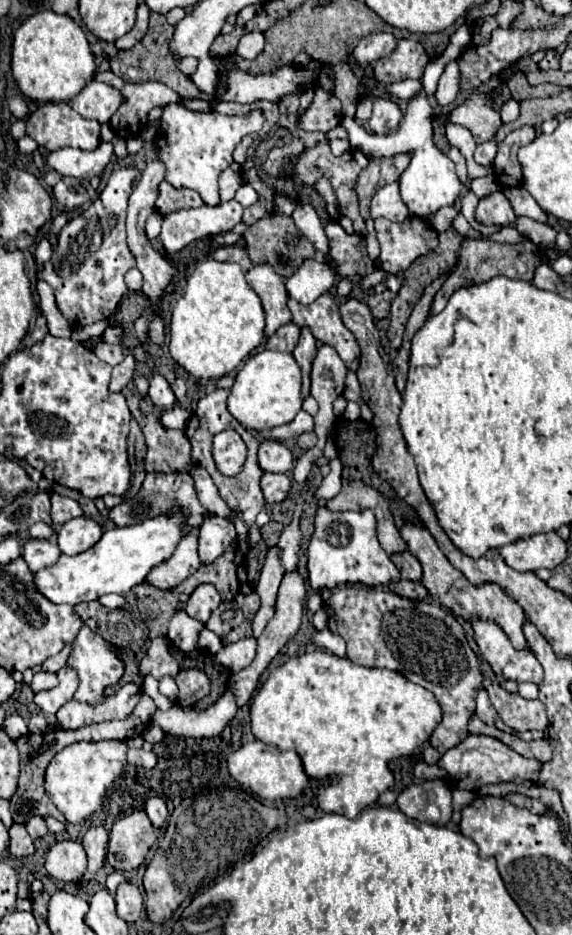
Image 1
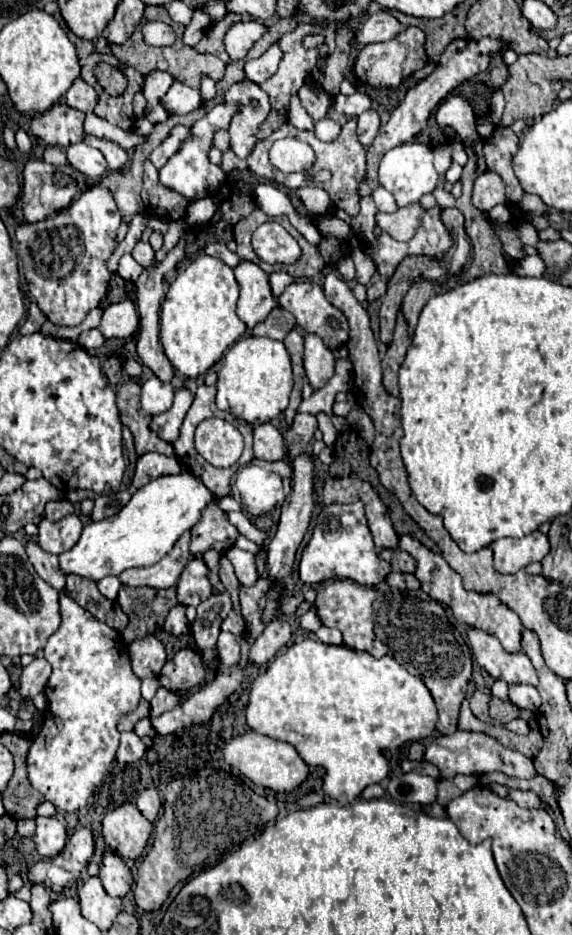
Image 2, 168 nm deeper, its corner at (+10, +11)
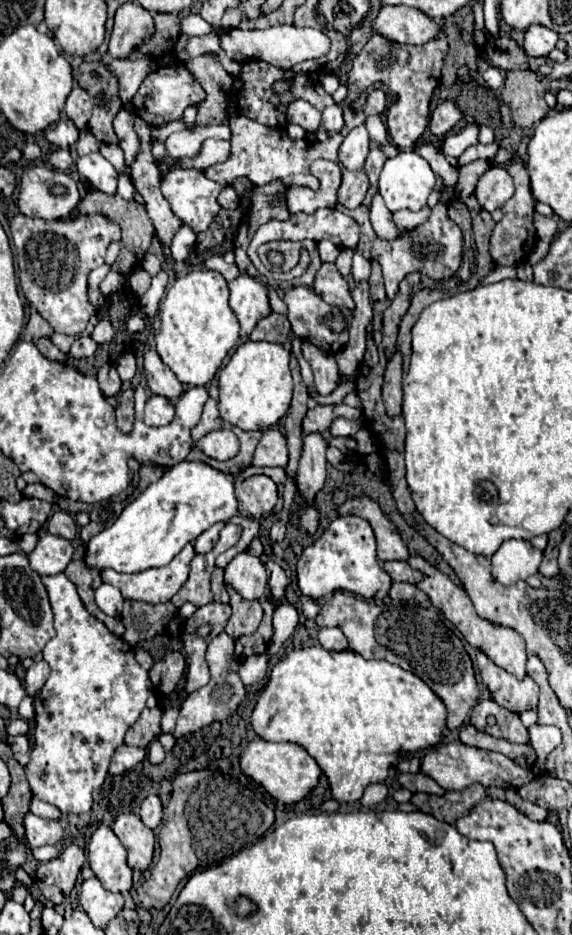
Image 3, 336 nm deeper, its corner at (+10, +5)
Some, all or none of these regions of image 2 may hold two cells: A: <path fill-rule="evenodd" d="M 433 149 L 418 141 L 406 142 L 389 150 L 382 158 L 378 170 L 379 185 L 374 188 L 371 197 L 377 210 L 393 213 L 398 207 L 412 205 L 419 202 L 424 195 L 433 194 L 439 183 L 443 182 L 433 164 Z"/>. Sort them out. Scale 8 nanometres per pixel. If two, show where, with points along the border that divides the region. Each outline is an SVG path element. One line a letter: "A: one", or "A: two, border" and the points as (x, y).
A: two, border (379, 185), (390, 192), (398, 206)

